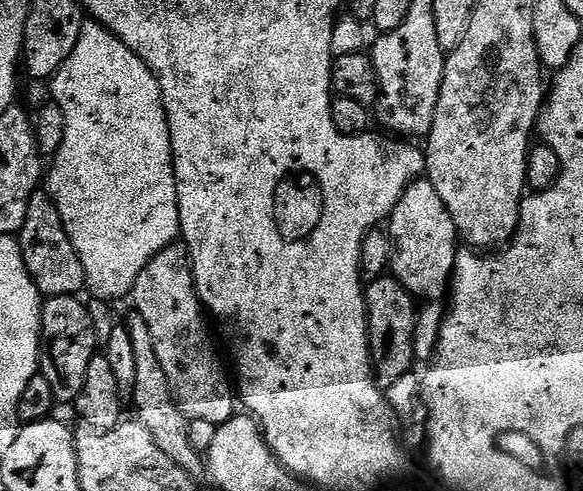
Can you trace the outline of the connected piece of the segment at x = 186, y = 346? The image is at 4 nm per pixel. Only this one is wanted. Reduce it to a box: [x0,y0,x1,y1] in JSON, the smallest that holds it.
[132,244,236,427]

